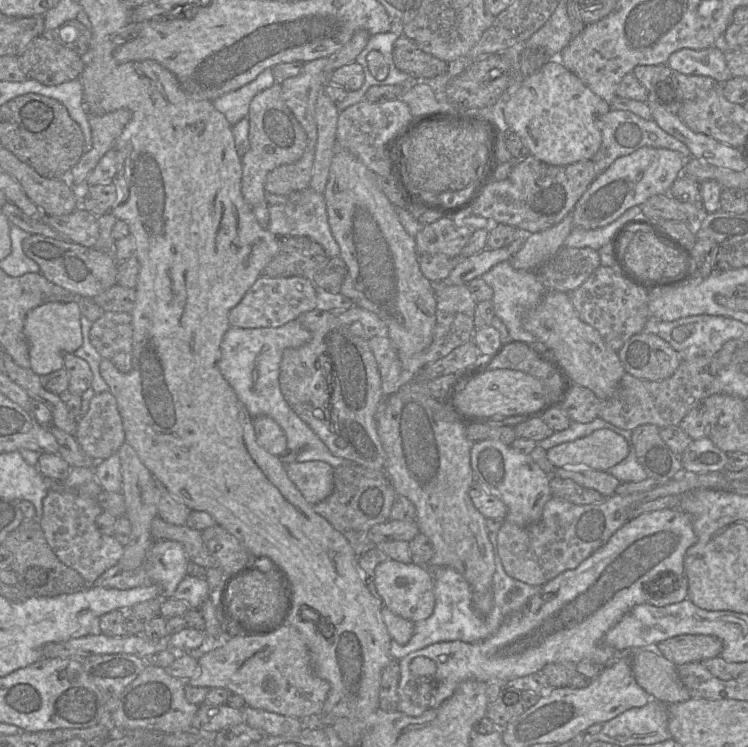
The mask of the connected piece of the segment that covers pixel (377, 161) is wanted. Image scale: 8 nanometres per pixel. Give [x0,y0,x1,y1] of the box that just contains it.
[338,98,411,177]

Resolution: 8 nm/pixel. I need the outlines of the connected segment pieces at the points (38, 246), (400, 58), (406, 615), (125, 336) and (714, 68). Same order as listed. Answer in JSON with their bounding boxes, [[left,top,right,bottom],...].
[[22,234,118,298],[392,34,447,78],[374,560,434,623],[89,311,132,373],[667,47,732,84]]

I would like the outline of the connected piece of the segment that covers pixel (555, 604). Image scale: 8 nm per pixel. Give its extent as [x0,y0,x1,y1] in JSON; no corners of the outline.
[397,508,696,717]

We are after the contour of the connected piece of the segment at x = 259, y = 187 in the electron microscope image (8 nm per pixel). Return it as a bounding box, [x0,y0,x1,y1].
[241,83,308,207]

